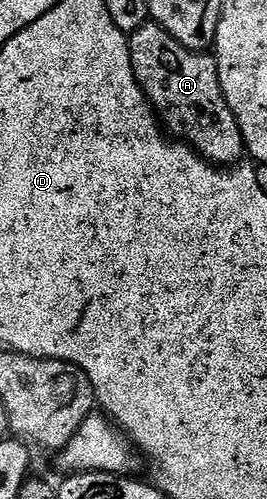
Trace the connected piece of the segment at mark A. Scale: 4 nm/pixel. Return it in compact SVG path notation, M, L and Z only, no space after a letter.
M155 22L144 23L136 32L131 33L128 45L136 81L147 96L152 111L156 113L161 125L173 137L191 144L192 149L213 166L235 166L241 163L246 156L242 130L226 102L224 91L220 88L215 55L208 52L191 52Z

